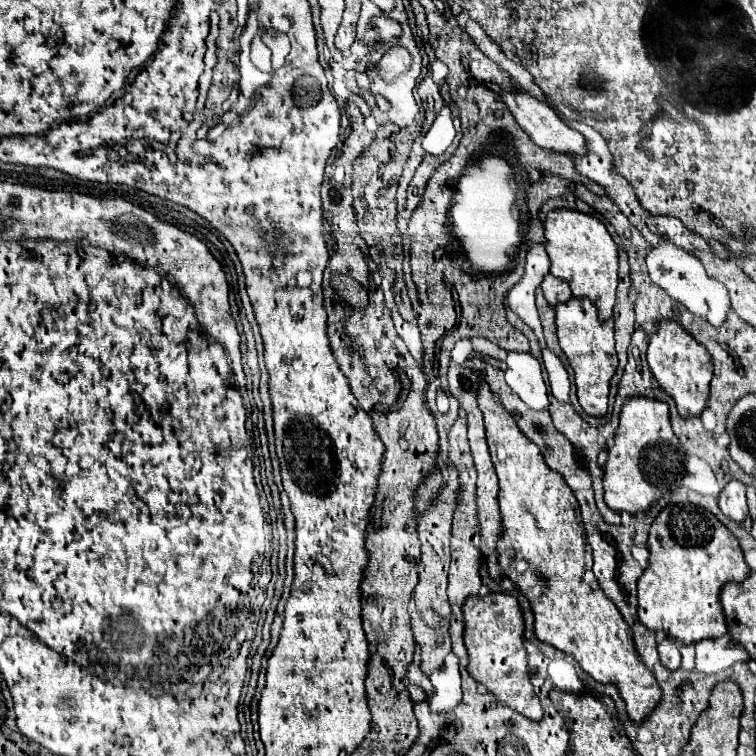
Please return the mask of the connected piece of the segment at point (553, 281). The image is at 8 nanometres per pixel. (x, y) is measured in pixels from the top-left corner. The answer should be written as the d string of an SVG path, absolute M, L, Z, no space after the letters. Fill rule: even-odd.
M548 274L542 282L542 290L544 290L544 298L548 300L550 306L556 306L560 302L568 302L572 298L572 292L570 292L570 286L568 282L560 280L560 278L554 278L552 274Z

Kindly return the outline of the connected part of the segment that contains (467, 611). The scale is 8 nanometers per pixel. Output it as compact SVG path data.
M492 592L488 596L470 596L462 610L466 620L464 642L470 656L468 672L500 702L530 720L540 720L544 712L530 682L528 654L524 646L524 618L518 600L504 592Z

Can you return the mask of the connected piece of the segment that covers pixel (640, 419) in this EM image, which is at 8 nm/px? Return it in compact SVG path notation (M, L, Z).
M630 398L624 402L620 412L620 426L614 434L614 444L608 448L608 462L604 466L604 500L614 512L642 512L648 510L652 502L656 502L666 492L674 490L684 478L684 456L680 450L680 442L670 426L668 404L652 398Z

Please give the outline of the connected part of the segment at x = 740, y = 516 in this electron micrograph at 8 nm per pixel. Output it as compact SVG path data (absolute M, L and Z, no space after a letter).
M740 480L728 482L720 496L718 496L718 506L720 510L734 522L744 522L748 516L748 506L746 506L746 488Z

